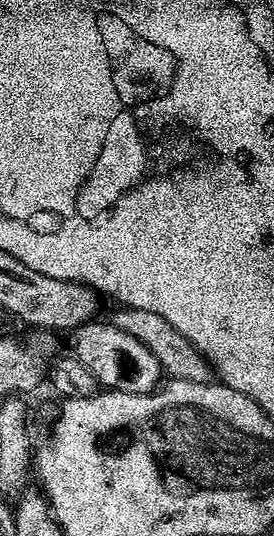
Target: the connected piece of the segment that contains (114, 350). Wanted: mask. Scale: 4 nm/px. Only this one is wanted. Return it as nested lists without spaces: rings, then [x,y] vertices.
[[[94,319],[78,325],[72,330],[73,349],[72,356],[77,357],[79,363],[95,375],[98,386],[118,393],[151,393],[158,388],[157,376],[162,376],[163,370],[160,363],[151,355],[151,351],[139,343],[133,335],[119,331],[108,320]]]

